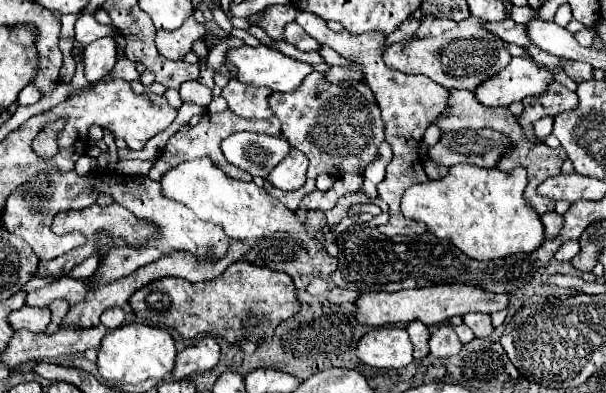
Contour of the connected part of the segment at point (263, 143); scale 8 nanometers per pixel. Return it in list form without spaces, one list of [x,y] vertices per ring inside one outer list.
[[[237,132],[223,140],[225,158],[251,176],[267,178],[267,174],[289,154],[291,146],[283,136],[265,136],[253,132]]]

